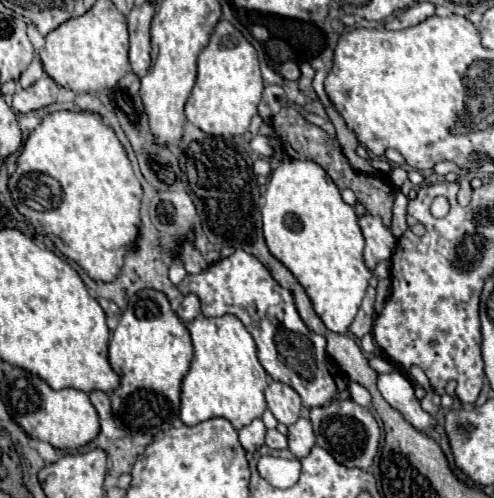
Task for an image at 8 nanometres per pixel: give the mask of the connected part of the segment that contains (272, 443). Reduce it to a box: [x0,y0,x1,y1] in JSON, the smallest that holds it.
[266,430,288,450]

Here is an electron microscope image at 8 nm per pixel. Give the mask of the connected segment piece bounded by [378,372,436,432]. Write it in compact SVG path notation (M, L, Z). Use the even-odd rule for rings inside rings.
M402 372L380 374L378 390L382 392L384 400L390 406L394 406L416 430L420 430L420 432L434 430L436 418L422 410L420 400L414 396L414 388L412 388L410 380Z

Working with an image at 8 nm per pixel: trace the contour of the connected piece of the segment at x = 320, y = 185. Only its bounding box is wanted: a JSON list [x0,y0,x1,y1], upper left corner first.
[262,160,390,334]

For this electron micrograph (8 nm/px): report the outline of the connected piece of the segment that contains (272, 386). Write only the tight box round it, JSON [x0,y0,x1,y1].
[264,380,302,426]

